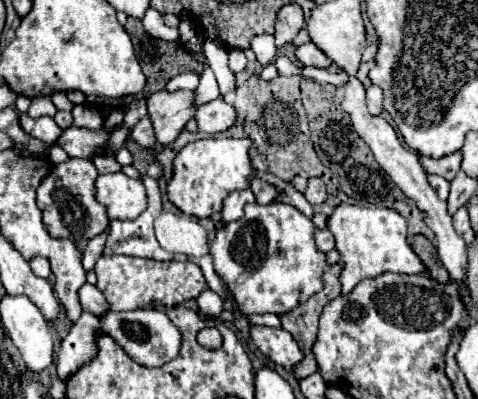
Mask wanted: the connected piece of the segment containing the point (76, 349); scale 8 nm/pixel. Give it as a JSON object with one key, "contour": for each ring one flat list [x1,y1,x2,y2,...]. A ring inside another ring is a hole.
{"contour":[[82,312,80,320,70,328,58,350,56,366,60,380,66,380,72,372,96,356,96,332,100,332,100,320,90,312]]}

